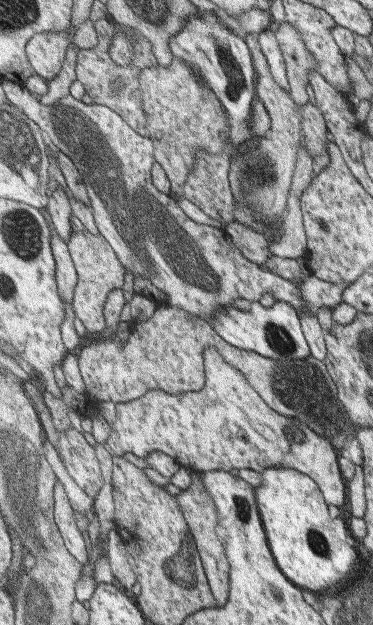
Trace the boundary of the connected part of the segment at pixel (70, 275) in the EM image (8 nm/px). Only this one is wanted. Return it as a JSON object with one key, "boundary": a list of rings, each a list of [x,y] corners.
{"boundary":[[[54,231],[51,245],[57,261],[56,281],[60,285],[60,289],[62,289],[62,299],[64,301],[73,301],[76,286],[78,286],[79,273],[77,272],[69,243]]]}

